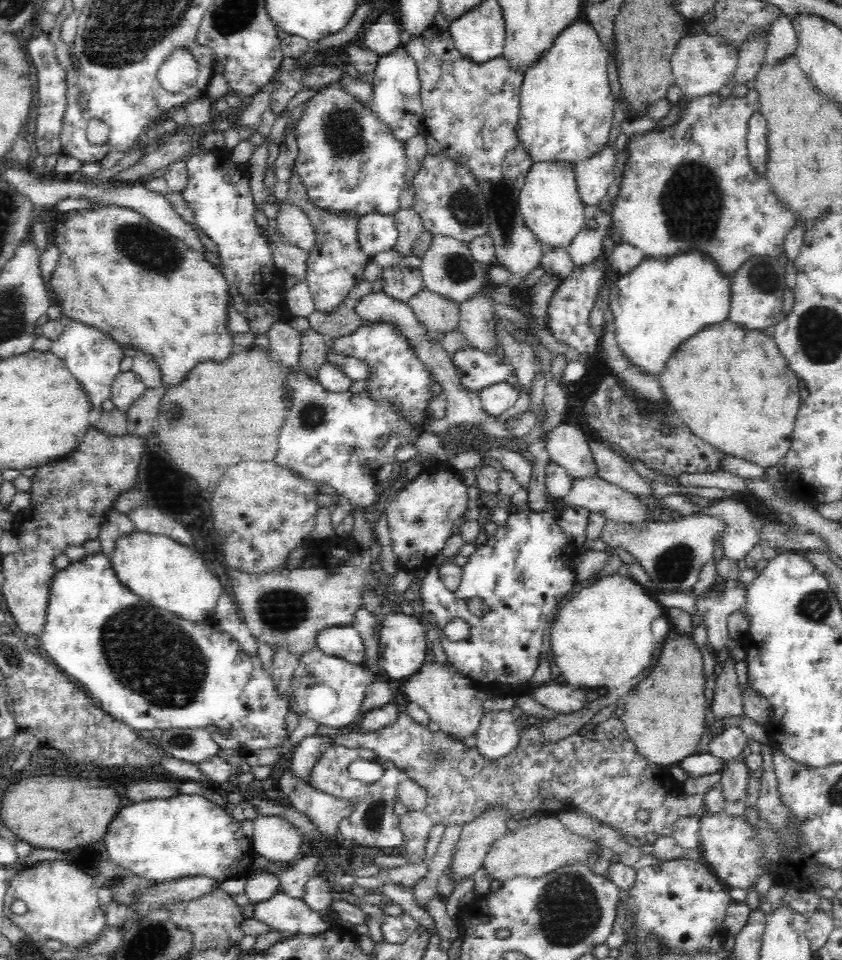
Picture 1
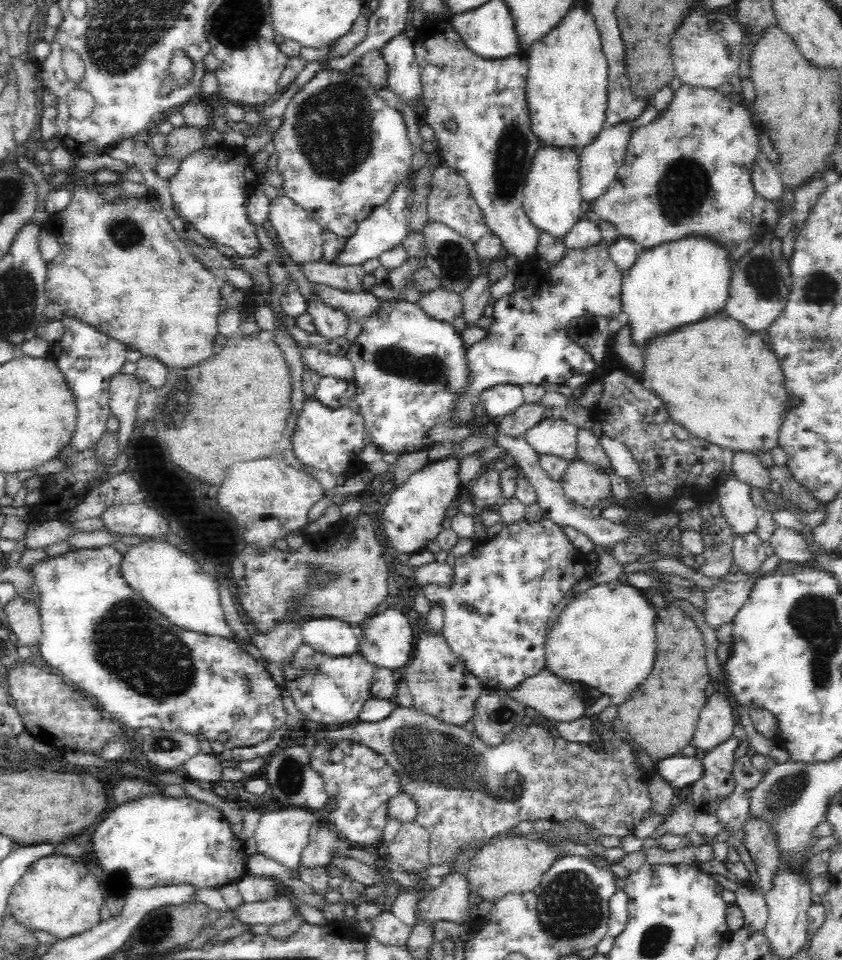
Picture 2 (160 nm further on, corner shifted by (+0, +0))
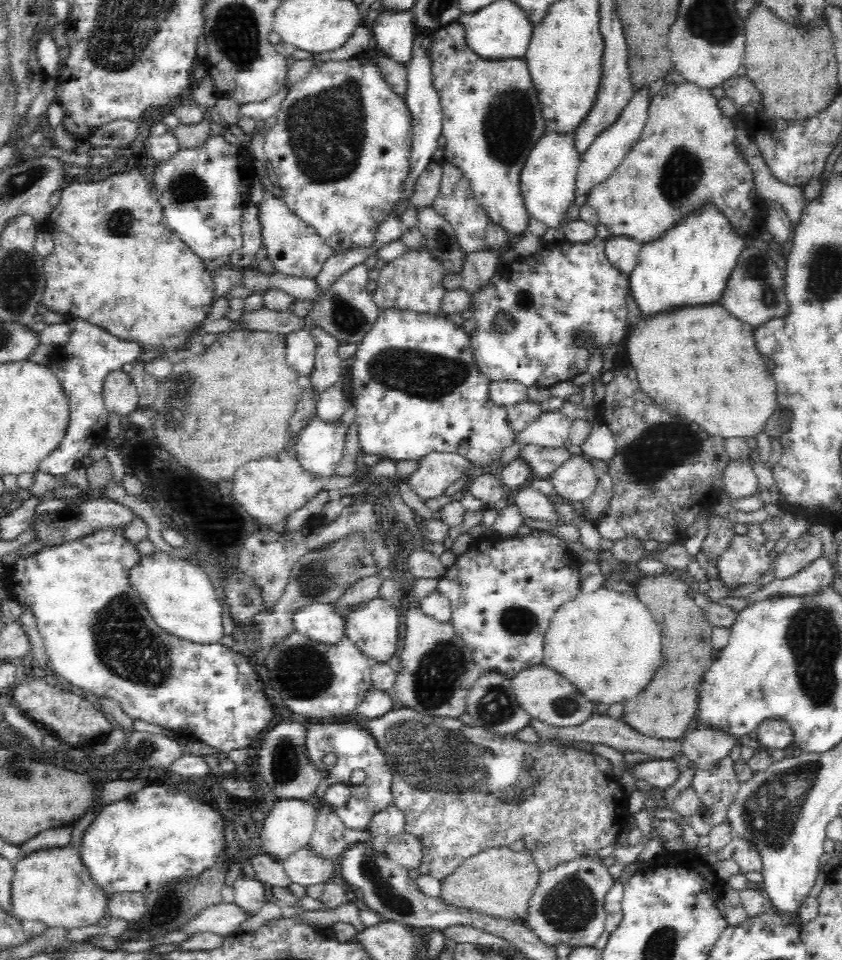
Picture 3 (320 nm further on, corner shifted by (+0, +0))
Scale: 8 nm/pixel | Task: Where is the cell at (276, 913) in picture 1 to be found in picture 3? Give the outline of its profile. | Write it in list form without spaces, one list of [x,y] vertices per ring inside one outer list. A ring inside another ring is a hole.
[[[221,902],[202,910],[202,914],[196,916],[192,922],[184,924],[180,932],[193,935],[200,931],[212,931],[226,937],[236,933],[240,924],[250,917],[250,911],[242,909],[236,903]]]

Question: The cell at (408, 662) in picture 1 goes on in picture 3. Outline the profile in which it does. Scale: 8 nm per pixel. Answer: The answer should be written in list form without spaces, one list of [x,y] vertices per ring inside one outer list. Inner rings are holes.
[[[380,597],[362,604],[359,610],[346,617],[345,636],[373,663],[390,662],[398,650],[398,621],[403,618],[401,608]]]

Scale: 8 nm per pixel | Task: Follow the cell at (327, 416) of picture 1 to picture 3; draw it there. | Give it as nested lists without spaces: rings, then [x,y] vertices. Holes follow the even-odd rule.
[[[314,415],[296,436],[297,462],[321,478],[335,476],[335,469],[344,452],[346,426],[342,420],[332,422]]]

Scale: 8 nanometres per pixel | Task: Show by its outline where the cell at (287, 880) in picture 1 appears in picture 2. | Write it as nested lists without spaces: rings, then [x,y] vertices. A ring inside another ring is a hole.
[[[322,819],[322,826],[316,833],[310,834],[308,845],[302,852],[299,866],[304,869],[314,869],[318,866],[330,865],[334,852],[346,854],[353,845],[345,842],[339,834],[336,834],[327,821]]]

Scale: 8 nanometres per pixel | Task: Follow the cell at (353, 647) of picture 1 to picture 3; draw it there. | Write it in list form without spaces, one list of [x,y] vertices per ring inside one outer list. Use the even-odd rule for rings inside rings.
[[[316,602],[298,610],[294,628],[318,644],[336,646],[345,637],[345,619],[336,614],[332,603]]]

